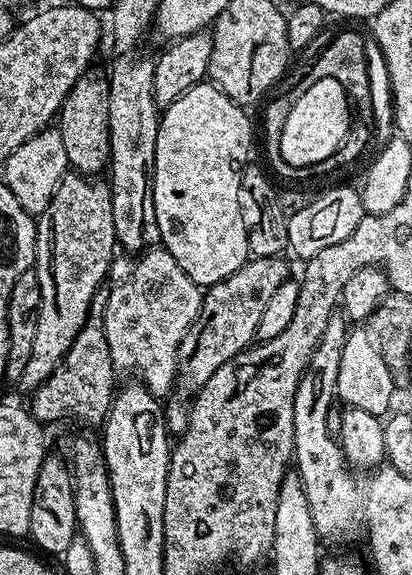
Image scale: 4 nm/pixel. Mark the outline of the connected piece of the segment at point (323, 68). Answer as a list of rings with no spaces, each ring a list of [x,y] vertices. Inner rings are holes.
[[[349,29],[346,33],[341,33],[317,58],[313,61],[313,66],[290,87],[286,93],[281,93],[278,97],[270,96],[264,102],[265,118],[261,125],[265,128],[265,139],[270,146],[276,147],[279,139],[283,135],[283,123],[287,123],[287,115],[291,115],[291,107],[295,107],[295,102],[303,96],[303,91],[310,89],[319,79],[335,79],[345,89],[349,96],[352,108],[362,117],[366,123],[372,122],[372,103],[371,103],[371,83],[368,82],[368,61],[367,51],[365,50],[364,36],[360,36],[355,30]],[[270,100],[270,101],[269,101]],[[269,101],[269,102],[268,102]]]

